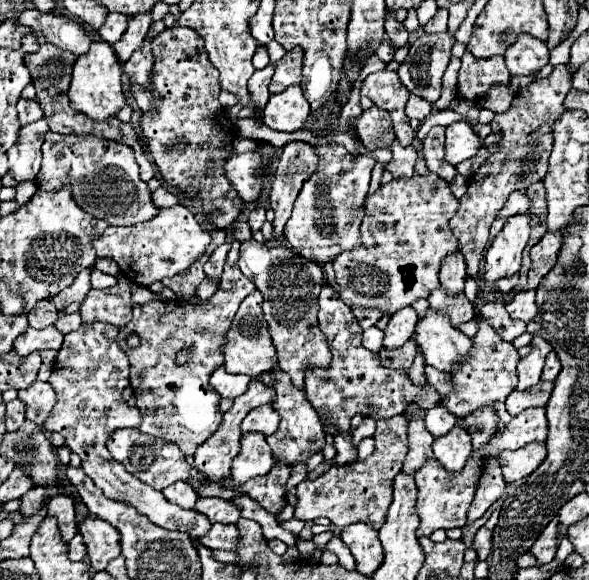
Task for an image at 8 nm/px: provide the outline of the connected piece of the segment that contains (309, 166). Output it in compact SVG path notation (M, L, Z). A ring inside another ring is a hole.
M289 142L279 158L273 188L269 194L271 208L275 210L273 220L273 238L283 236L283 226L287 218L291 216L293 200L297 198L303 184L309 180L311 172L315 172L315 166L319 162L319 156L315 154L315 146L305 142Z

